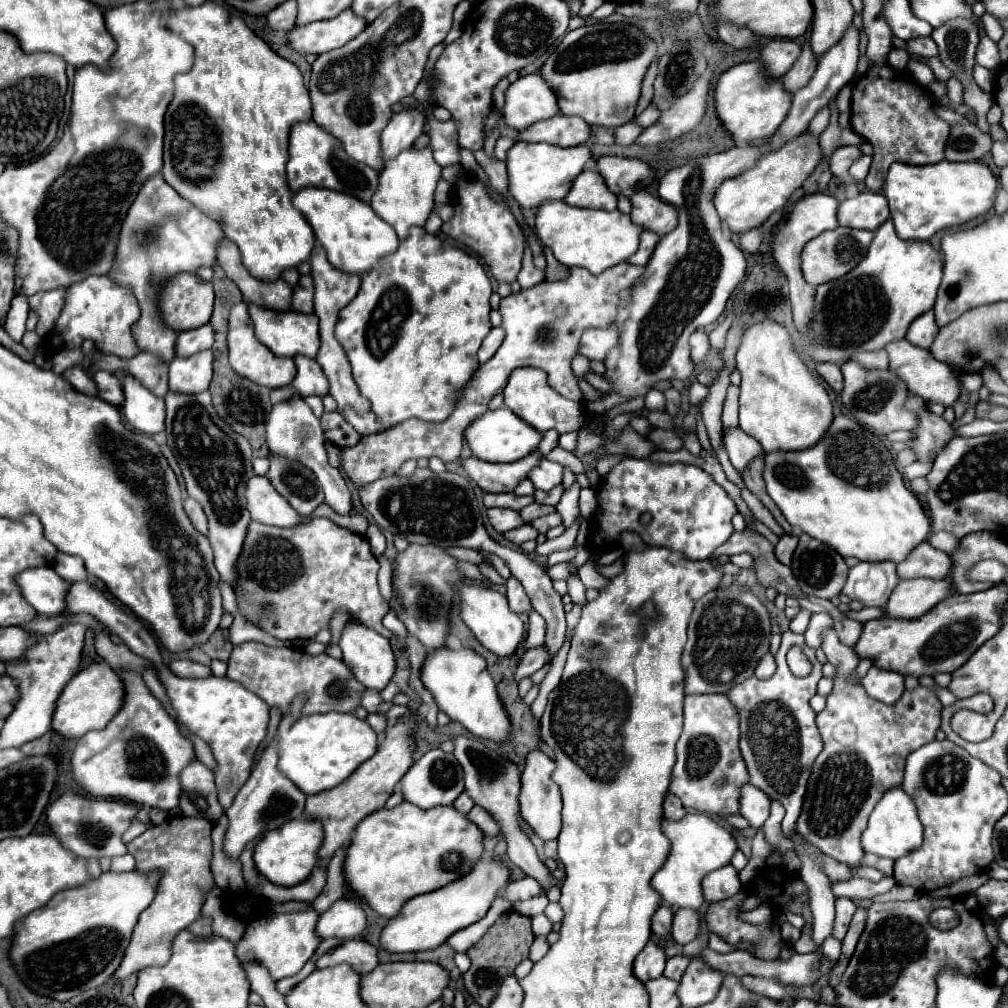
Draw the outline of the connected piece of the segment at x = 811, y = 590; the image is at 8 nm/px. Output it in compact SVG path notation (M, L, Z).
M802 534L794 552L792 572L804 594L830 600L840 594L848 576L848 566L836 550Z

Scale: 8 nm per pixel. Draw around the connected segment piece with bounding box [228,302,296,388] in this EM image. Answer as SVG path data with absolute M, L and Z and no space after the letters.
M238 302L230 310L230 320L228 320L228 350L230 350L230 364L236 370L236 374L266 386L266 388L284 388L290 386L294 376L296 376L296 364L292 358L278 358L274 356L260 340L254 336L252 320L248 314L248 304Z

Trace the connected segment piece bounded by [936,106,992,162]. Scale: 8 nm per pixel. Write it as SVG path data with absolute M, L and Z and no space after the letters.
M936 106L936 114L952 126L950 142L946 148L946 160L950 162L974 162L980 160L992 148L992 138L972 124L966 116Z

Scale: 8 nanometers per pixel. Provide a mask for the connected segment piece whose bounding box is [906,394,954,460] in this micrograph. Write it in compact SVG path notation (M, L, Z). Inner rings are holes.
M910 394L906 400L906 406L920 414L920 424L914 432L916 438L912 442L912 448L918 456L918 460L926 460L930 452L942 450L944 444L954 438L954 428L942 416L928 412L924 406L924 400L920 396Z

